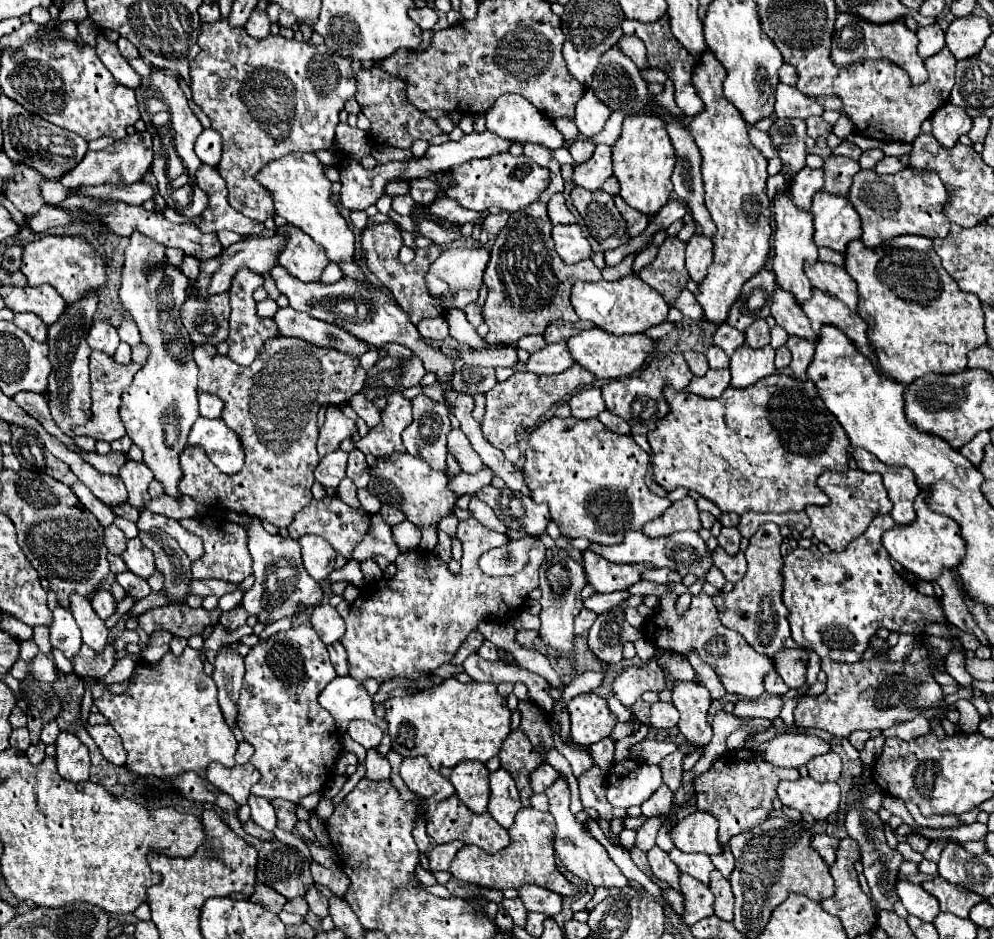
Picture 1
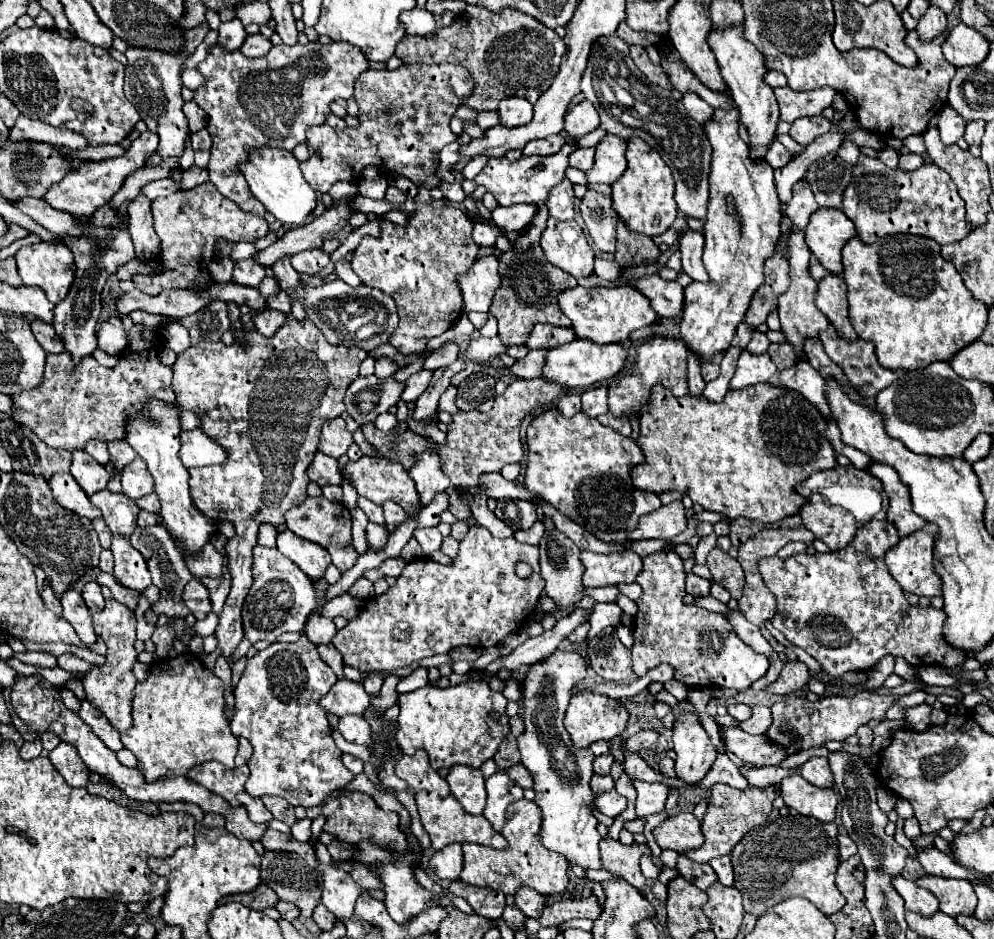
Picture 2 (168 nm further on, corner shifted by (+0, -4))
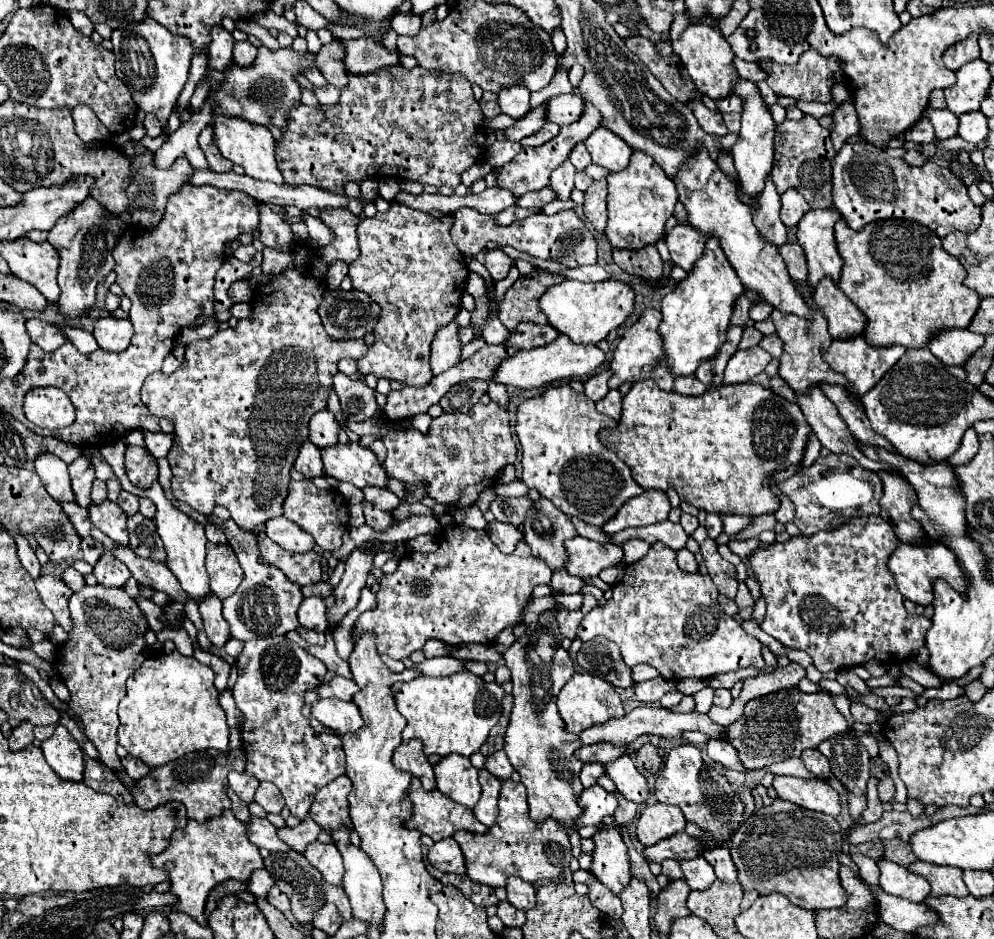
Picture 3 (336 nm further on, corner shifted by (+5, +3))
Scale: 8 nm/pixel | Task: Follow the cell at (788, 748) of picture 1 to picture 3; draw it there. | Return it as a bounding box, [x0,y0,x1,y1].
[578,705,728,745]

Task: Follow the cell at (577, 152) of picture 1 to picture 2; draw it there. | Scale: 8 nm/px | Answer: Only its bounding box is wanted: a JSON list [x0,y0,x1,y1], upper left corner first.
[569,148,595,172]

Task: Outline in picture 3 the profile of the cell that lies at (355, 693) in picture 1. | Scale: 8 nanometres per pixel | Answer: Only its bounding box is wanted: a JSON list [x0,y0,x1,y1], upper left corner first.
[318,675,358,701]

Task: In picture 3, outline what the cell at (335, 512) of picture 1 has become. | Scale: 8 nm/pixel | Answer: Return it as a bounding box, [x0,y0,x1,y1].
[284,479,346,551]

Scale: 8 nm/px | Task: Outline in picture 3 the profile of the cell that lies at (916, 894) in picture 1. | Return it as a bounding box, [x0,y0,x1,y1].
[876,859,930,903]

